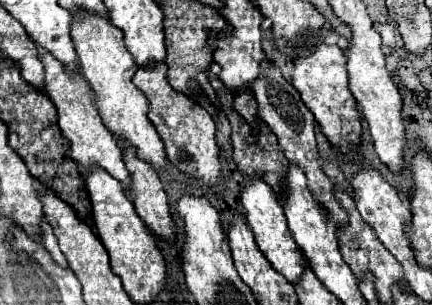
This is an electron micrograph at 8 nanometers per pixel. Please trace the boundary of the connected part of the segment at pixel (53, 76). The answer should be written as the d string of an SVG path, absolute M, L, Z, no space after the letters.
M38 48L38 56L40 56L40 62L44 64L44 92L50 96L50 100L56 106L58 126L60 126L62 134L68 138L68 142L70 142L70 156L78 164L82 164L84 168L88 168L92 164L102 166L116 180L120 180L122 186L128 186L130 178L128 178L128 170L126 170L126 166L122 162L122 148L114 140L110 130L104 126L98 110L96 110L94 102L92 102L90 86L88 86L86 78L82 76L80 68L78 70L68 70L66 66L62 66L62 62L54 60L54 56L44 48Z

